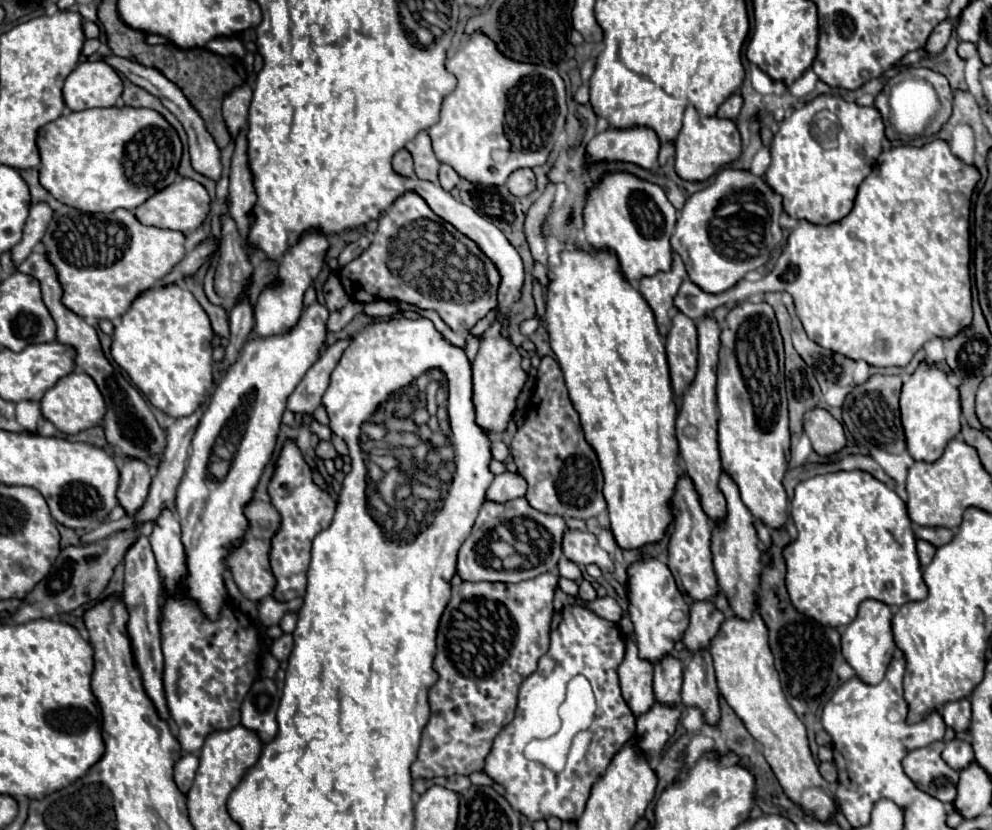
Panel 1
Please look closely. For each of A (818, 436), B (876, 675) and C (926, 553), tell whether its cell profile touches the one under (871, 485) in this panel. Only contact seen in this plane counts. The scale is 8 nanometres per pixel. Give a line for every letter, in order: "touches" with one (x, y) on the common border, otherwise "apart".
A: apart
B: touches (860, 603)
C: touches (917, 554)

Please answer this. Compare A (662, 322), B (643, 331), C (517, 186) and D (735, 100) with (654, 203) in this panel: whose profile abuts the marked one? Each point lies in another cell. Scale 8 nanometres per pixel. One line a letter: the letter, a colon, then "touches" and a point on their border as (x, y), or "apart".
A: touches (658, 272)
B: touches (617, 263)
C: apart
D: apart

